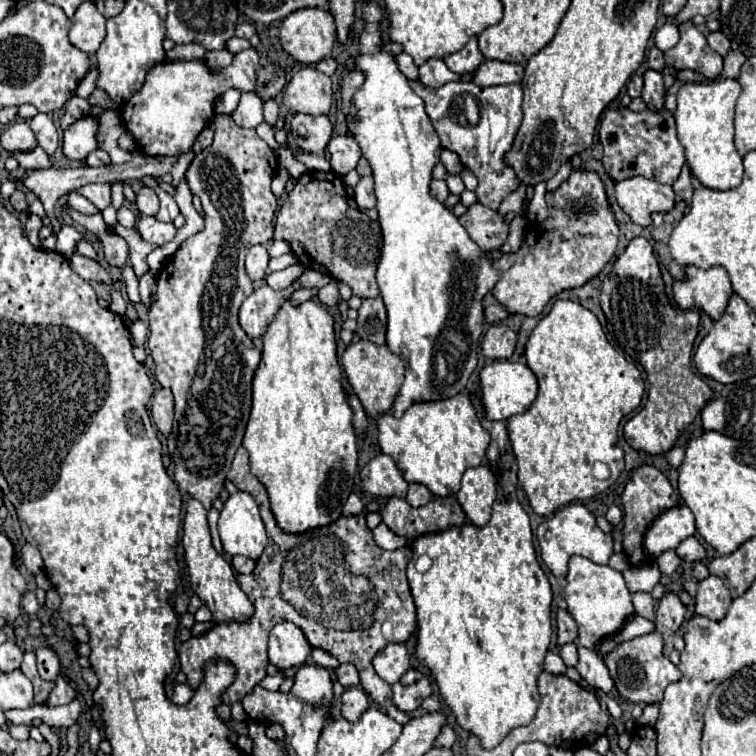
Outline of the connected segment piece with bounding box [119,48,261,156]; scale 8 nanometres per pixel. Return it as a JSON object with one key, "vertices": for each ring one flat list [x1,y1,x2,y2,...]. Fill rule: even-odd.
{"vertices":[[253,48,243,50,235,54,233,64,227,66,221,72,209,72,201,60,191,60,191,62,161,62,155,64,141,86,137,94,133,94,119,110,127,132,133,136,133,140,139,144,137,150,149,156,175,156,181,152,187,152,193,144,193,140,199,136,199,132,211,122,213,118,213,104,215,100,229,88,239,88,241,92,253,90,257,86,257,70,259,70,259,56]]}

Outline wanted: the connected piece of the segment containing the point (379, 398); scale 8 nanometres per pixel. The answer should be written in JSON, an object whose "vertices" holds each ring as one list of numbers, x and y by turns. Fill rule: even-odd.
{"vertices":[[355,340,343,352,341,364,345,370,347,382,351,384,351,388,355,390,355,394,359,396,359,400,363,404,367,418,377,420,381,414,391,410,395,394,403,382,403,372,405,372,403,360,399,360,395,354,391,354,387,346,377,346,373,342,365,342,365,340]]}

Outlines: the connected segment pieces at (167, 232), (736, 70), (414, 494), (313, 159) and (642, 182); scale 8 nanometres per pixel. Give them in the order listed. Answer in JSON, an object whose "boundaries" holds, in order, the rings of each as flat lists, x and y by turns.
{"boundaries":[[[141,216,139,218,139,224,137,224,137,232,141,234,141,238,145,242,151,242,151,244,161,246,161,244,167,244,169,240,175,238,177,228,171,222,165,224,165,222,159,222,153,216]],[[731,50,724,58,724,68,719,80,725,78,737,79,740,74,741,66,747,58,738,50]],[[409,484,407,496,405,496,405,500,409,502,409,506,413,506,413,508,425,506,427,502,431,502,431,498,433,498,433,494,425,486,421,486,421,484]],[[295,152,297,160,301,160,309,170,321,170,321,172,329,172,329,162,323,156,315,156,315,154,305,154,305,152]],[[633,176,615,184,615,200,633,224,647,228,653,212,669,212,675,206,675,192,671,186]]]}

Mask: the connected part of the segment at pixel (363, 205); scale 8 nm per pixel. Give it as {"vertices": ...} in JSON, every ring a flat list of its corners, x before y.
{"vertices":[[363,176,361,182,355,186,355,202,361,210,369,210,375,208,375,192,373,192,373,178,371,176]]}

